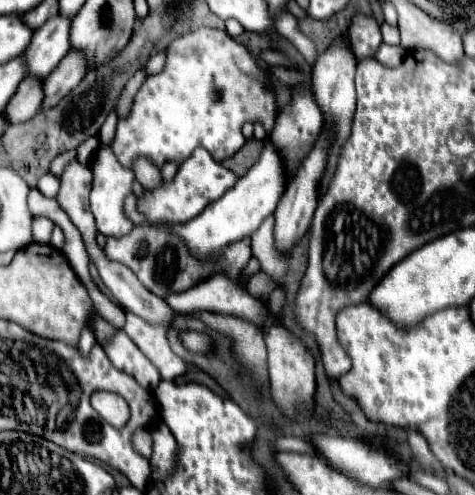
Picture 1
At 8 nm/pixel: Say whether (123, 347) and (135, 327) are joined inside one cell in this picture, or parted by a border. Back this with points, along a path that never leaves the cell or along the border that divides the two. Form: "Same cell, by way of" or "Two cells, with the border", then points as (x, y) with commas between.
Two cells, with the border (123, 329), (124, 333), (128, 335), (138, 346), (138, 349), (147, 357), (147, 360), (150, 360), (156, 366), (163, 380)

